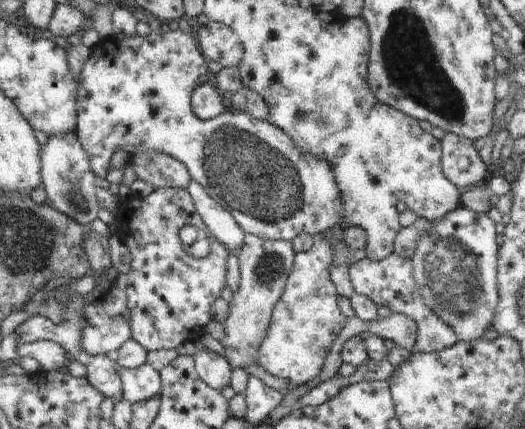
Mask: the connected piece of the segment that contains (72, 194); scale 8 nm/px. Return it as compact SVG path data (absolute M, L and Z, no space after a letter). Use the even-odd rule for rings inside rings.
M77 131L48 137L41 150L43 187L47 193L47 201L79 224L89 226L94 219L98 219L98 211L102 207L96 193L97 175Z

